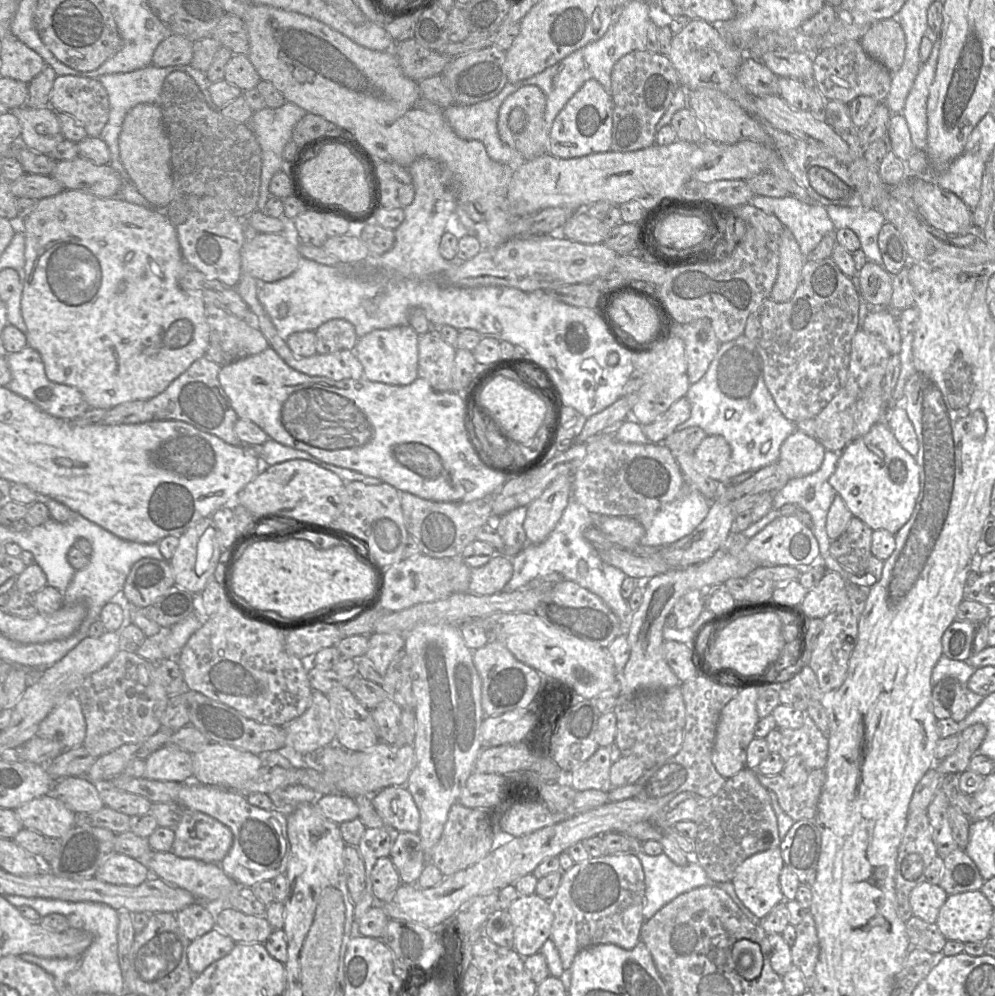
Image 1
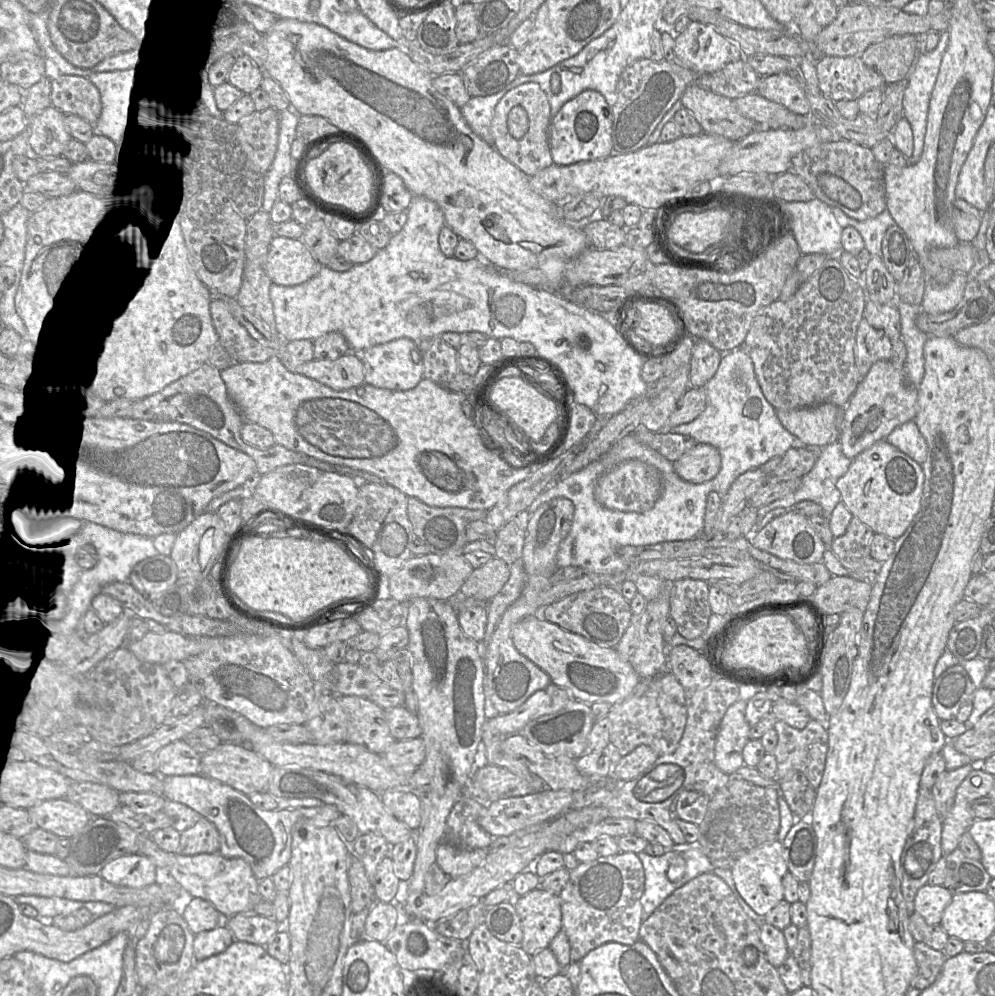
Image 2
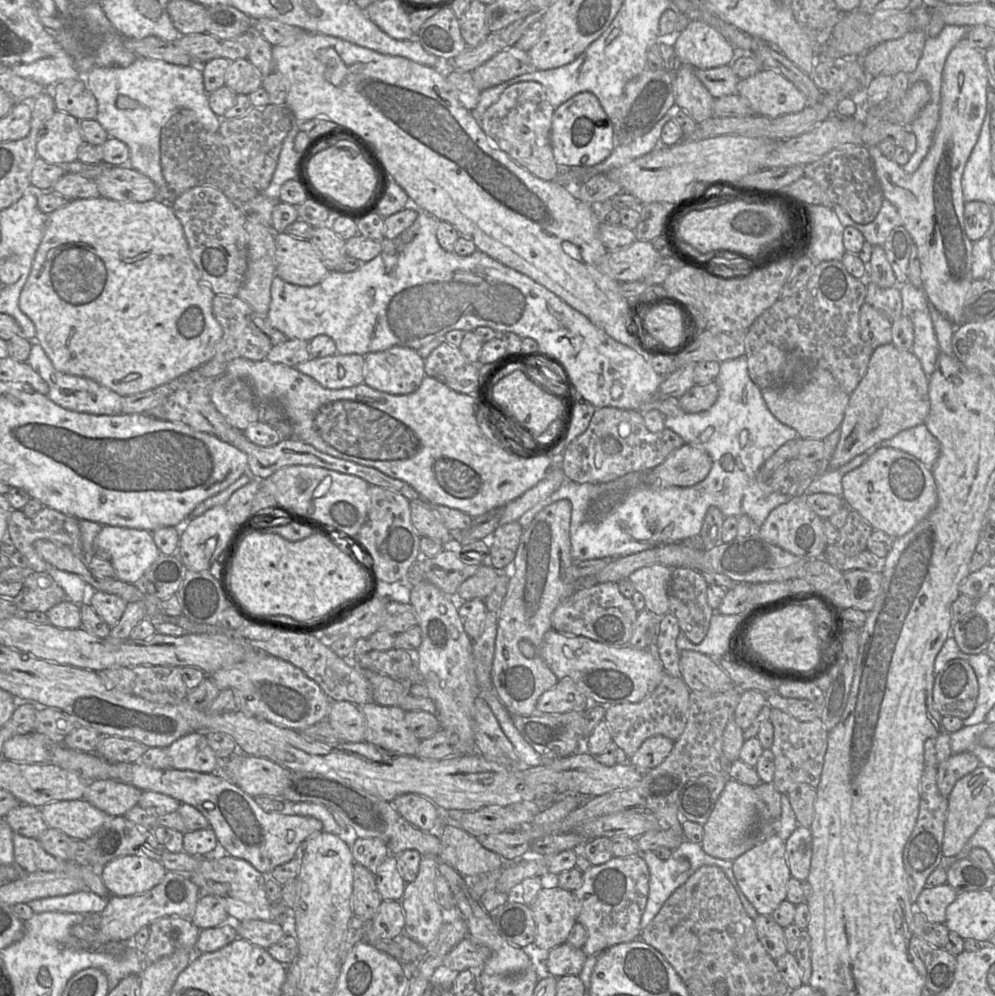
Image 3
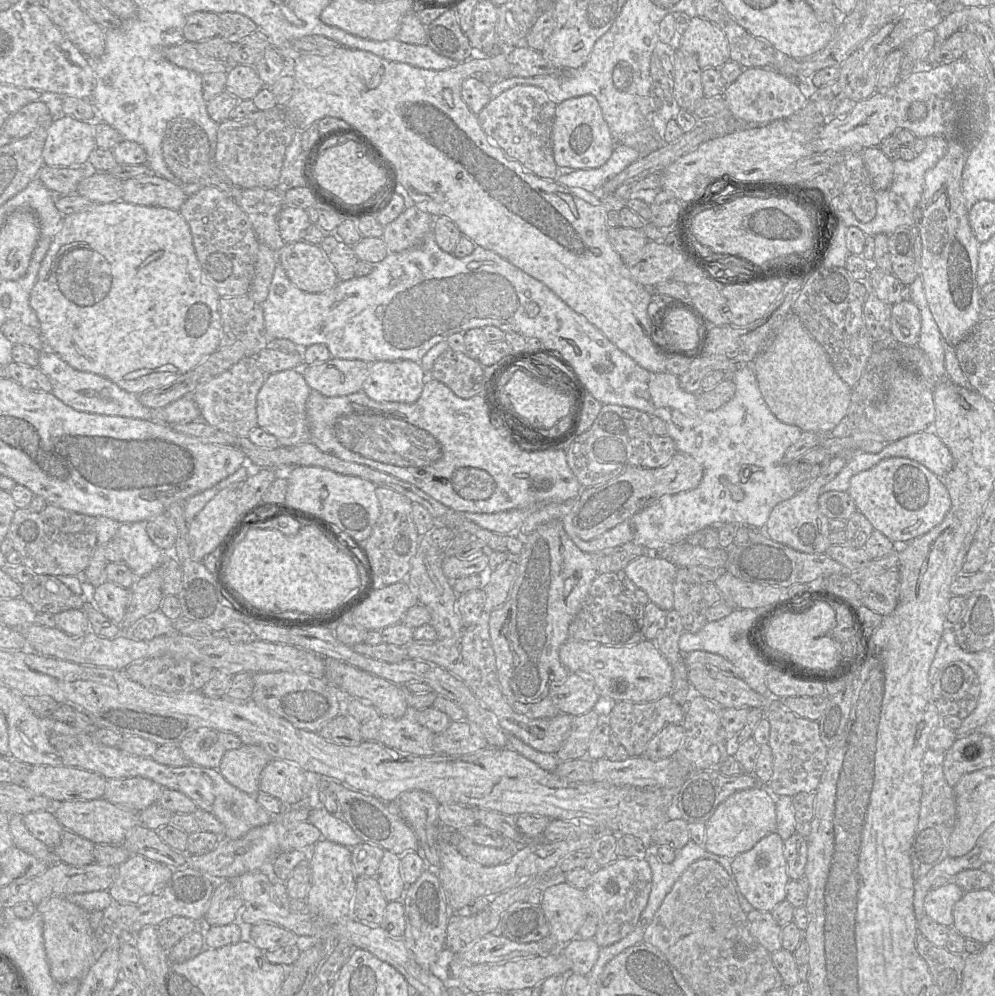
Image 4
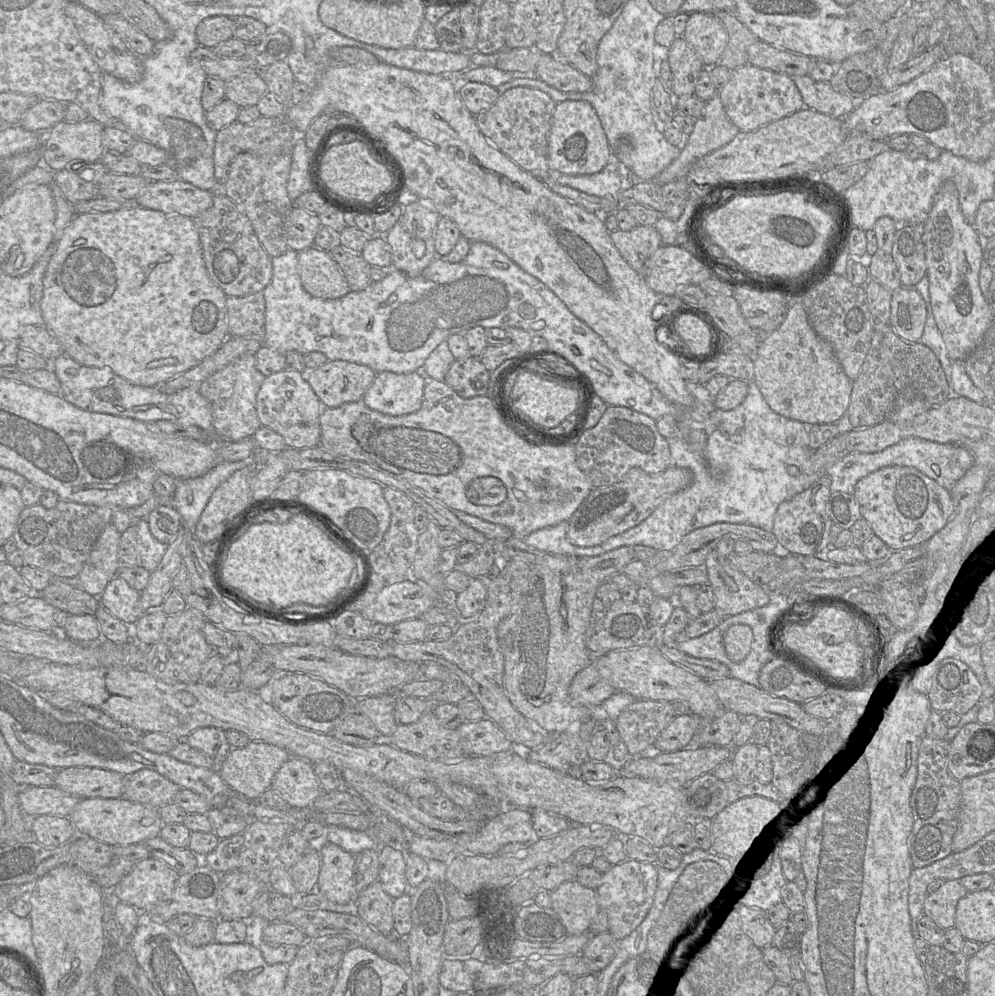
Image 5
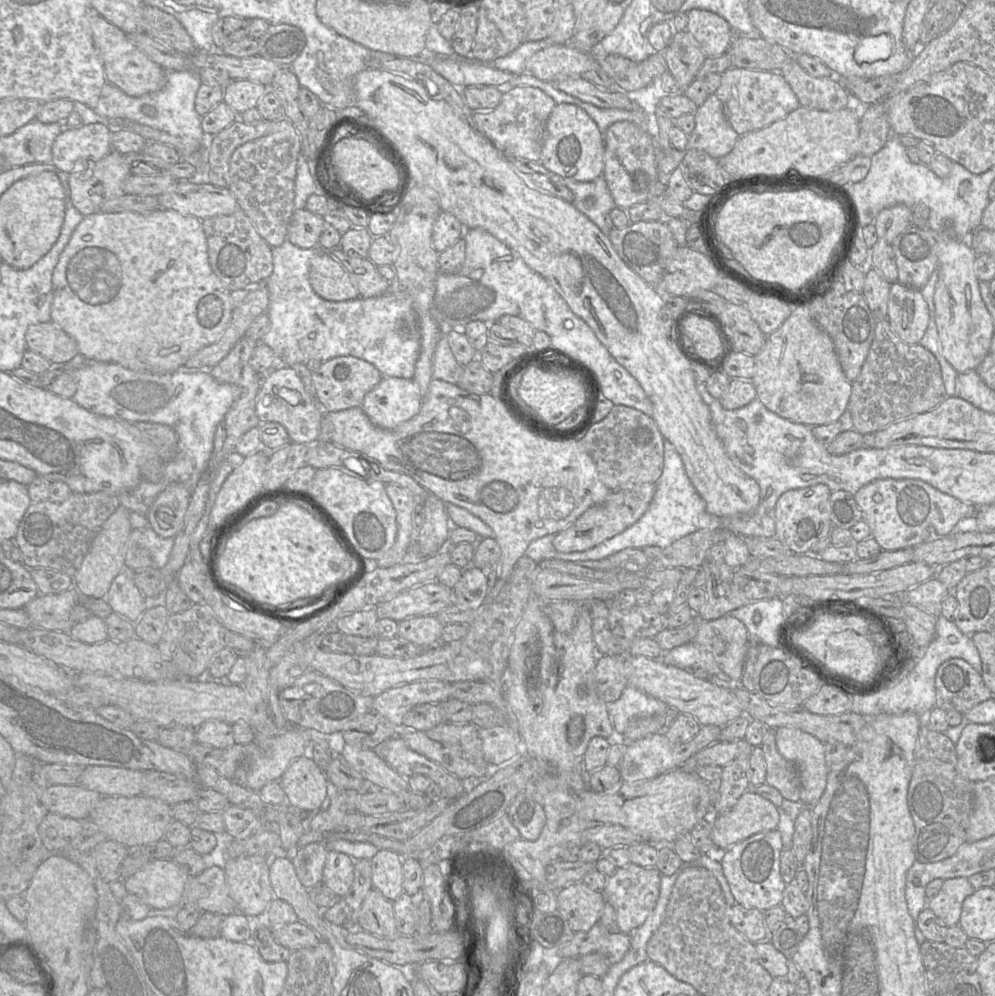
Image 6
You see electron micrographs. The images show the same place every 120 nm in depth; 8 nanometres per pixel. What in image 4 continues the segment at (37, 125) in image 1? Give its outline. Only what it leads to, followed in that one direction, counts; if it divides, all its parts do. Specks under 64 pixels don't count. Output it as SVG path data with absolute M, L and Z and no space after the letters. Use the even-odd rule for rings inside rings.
M64 115L51 123L43 149L44 164L51 167L72 167L87 164L90 153L97 147L93 121L81 121Z

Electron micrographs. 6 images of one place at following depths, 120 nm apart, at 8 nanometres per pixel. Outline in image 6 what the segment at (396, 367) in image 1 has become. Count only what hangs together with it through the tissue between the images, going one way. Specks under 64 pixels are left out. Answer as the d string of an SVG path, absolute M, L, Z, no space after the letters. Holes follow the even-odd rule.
M383 377L380 383L366 394L361 408L375 426L393 430L417 415L421 405L422 394L413 379Z

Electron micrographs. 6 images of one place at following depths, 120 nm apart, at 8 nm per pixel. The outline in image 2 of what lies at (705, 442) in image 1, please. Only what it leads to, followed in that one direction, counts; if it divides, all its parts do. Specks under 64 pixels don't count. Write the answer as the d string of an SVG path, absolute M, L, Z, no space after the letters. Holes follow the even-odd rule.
M696 443L673 464L680 478L700 484L713 479L718 474L721 456L716 447L706 443Z

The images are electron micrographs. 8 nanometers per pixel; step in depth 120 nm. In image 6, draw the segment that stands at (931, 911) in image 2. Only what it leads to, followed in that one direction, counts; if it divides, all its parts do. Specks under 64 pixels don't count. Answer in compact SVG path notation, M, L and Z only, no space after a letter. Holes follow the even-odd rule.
M965 877L944 880L938 893L927 901L927 907L949 928L959 924L964 900L975 889Z

